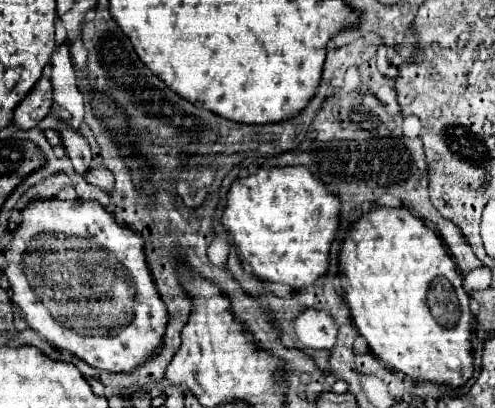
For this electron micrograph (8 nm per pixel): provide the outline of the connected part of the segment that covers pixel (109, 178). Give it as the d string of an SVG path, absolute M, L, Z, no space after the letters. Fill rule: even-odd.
M91 167L91 171L87 171L87 181L99 189L103 189L107 195L111 195L113 185L115 185L115 177L109 169L101 169L101 167Z

